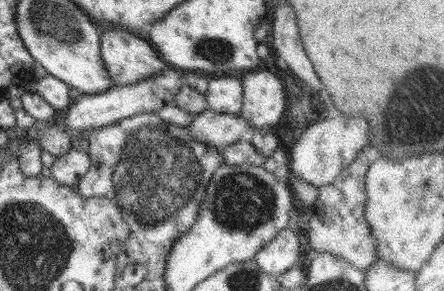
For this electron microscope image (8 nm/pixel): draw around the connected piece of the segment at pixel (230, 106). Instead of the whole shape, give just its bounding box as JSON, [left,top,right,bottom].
[205,74,243,116]

